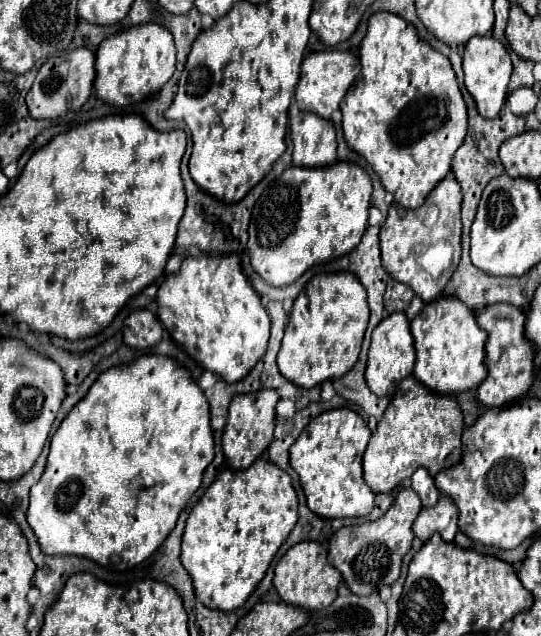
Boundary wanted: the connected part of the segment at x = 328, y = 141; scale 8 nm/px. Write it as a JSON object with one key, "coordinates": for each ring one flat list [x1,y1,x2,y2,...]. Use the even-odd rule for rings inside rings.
{"coordinates":[[315,113,289,117,293,141,293,165,327,167,337,161,337,141,333,123]]}

